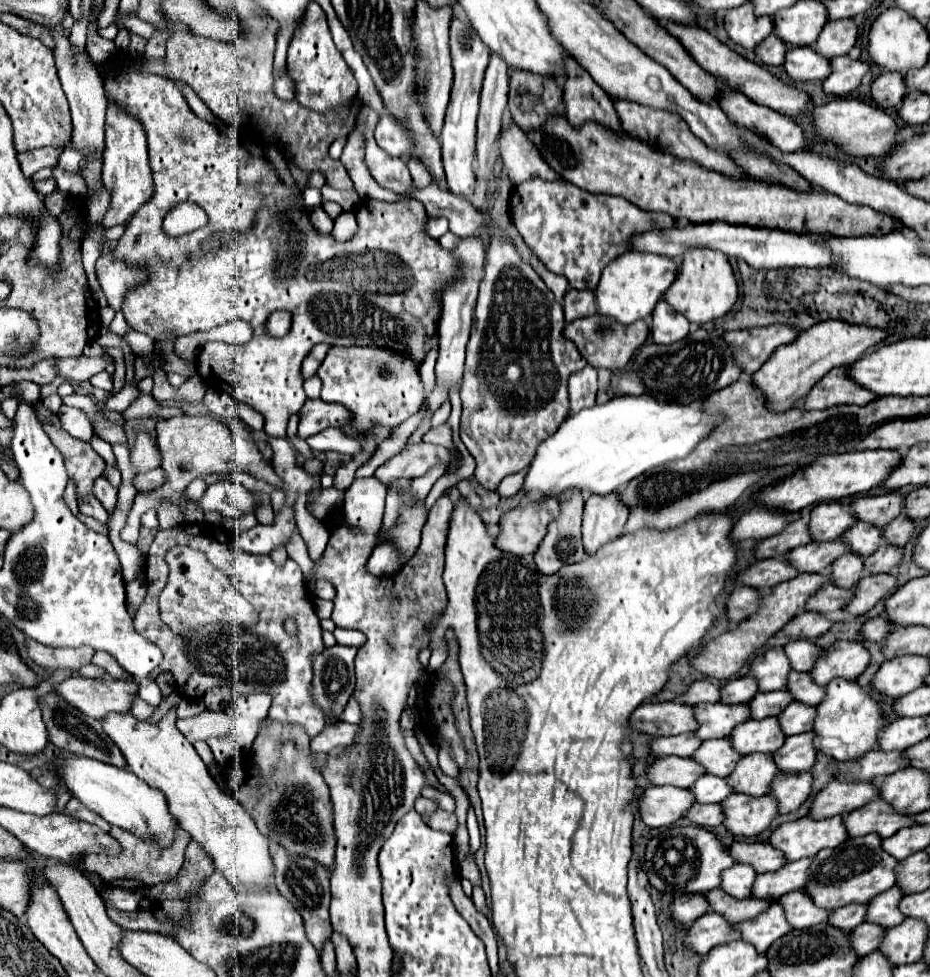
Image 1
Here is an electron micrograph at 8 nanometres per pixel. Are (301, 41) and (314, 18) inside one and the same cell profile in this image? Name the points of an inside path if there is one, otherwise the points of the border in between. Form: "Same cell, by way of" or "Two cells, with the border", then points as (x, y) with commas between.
Same cell, by way of (308, 29)

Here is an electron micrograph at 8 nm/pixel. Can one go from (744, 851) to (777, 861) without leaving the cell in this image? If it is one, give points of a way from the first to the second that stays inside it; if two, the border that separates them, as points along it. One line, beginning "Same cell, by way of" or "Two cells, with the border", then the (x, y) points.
Same cell, by way of (775, 861)

